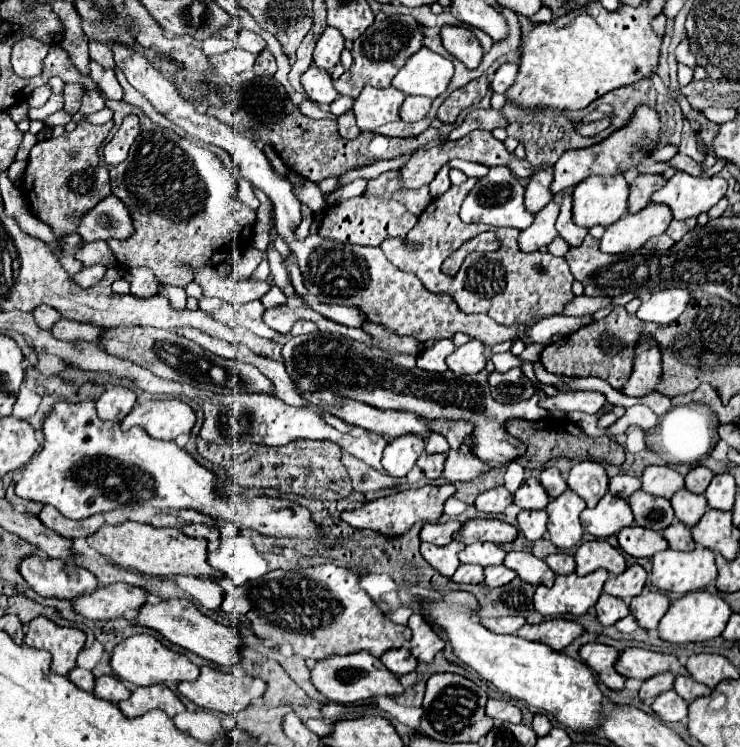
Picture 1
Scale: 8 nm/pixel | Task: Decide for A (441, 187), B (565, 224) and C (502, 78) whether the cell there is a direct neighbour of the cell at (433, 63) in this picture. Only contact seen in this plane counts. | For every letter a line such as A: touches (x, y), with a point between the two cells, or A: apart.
A: apart
B: apart
C: apart

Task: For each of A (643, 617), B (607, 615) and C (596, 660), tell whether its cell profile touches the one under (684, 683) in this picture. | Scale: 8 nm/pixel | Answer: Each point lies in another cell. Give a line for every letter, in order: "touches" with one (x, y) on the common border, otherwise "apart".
A: apart
B: apart
C: apart

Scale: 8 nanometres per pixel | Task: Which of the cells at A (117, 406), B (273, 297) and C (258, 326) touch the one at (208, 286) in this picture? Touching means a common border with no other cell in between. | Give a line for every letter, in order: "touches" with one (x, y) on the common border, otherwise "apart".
A: apart
B: touches (267, 291)
C: touches (246, 302)

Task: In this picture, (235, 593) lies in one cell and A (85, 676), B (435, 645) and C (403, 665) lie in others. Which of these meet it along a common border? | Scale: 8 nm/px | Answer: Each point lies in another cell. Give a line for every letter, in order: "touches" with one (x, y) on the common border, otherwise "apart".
A: apart
B: touches (411, 633)
C: touches (392, 648)

